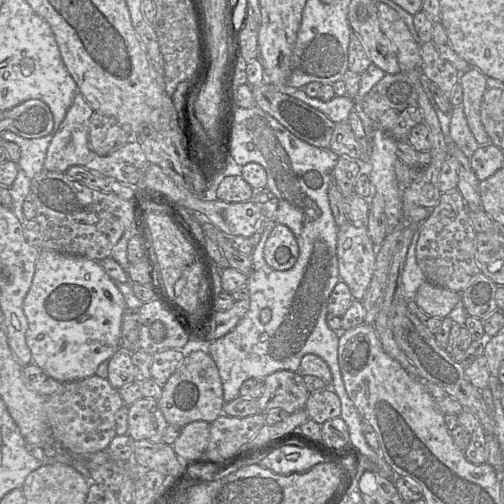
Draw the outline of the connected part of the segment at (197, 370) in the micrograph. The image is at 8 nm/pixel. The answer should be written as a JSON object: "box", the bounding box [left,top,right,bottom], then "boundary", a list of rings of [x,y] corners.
{"box":[158,350,223,427],"boundary":[[[207,350],[195,351],[184,357],[176,371],[163,385],[158,404],[167,423],[180,427],[194,421],[212,423],[223,413],[221,378],[216,363]]]}

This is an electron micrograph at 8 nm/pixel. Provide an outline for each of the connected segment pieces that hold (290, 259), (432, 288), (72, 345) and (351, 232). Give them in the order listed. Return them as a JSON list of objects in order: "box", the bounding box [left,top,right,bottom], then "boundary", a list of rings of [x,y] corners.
[{"box":[264,224,299,271],"boundary":[[[283,224],[271,231],[265,246],[264,259],[269,267],[285,271],[294,266],[299,256],[299,246],[293,232]]]},{"box":[414,281,461,318],"boundary":[[[424,281],[418,288],[414,301],[429,316],[446,318],[461,300],[460,293]]]},{"box":[23,250,127,383],"boundary":[[[41,250],[31,287],[23,302],[28,320],[26,343],[33,363],[61,383],[80,381],[96,373],[98,366],[120,348],[121,326],[127,306],[124,296],[99,261],[80,255]]]},{"box":[338,223,377,301],"boundary":[[[348,223],[338,227],[339,276],[349,287],[353,299],[361,301],[366,295],[374,270],[377,248],[365,225]]]}]

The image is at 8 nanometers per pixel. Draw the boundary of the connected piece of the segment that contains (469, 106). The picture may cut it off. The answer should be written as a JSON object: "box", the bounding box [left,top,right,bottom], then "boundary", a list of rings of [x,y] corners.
{"box":[459,67,491,146],"boundary":[[[470,67],[461,73],[459,84],[463,90],[462,107],[475,140],[480,146],[491,143],[480,116],[483,95],[488,89],[487,76],[476,67]]]}

